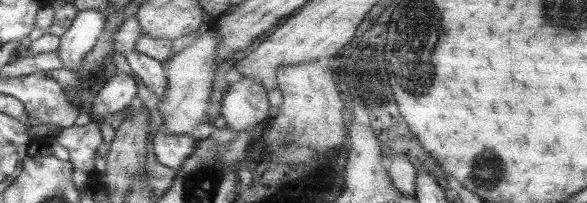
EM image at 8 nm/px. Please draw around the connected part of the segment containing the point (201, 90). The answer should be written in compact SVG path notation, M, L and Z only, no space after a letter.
M206 30L194 41L185 50L175 56L171 55L164 63L168 90L165 100L159 102L158 109L164 120L163 126L169 133L175 135L189 135L198 124L208 121L207 108L210 102L212 81L217 63L221 63L216 59L218 35L214 30Z

